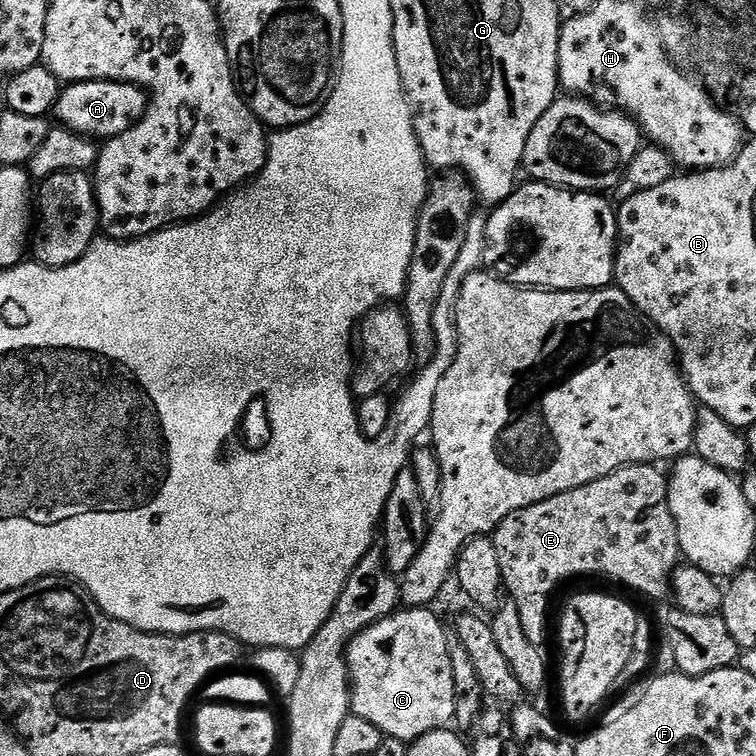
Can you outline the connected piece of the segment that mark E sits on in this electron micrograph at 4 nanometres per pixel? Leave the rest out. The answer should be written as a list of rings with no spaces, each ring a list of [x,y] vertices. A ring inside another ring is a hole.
[[[655,463],[651,464],[627,464],[624,468],[614,470],[586,486],[578,486],[574,490],[566,490],[562,494],[554,494],[554,498],[546,498],[534,506],[526,506],[514,514],[510,514],[491,533],[490,539],[494,542],[494,550],[498,550],[498,566],[502,566],[502,578],[504,588],[510,595],[511,603],[518,606],[518,614],[522,618],[522,630],[526,630],[526,638],[536,648],[543,649],[544,627],[548,624],[548,599],[552,596],[552,591],[559,586],[563,580],[568,580],[571,576],[609,576],[612,580],[617,580],[620,584],[625,584],[628,588],[633,588],[636,592],[641,592],[644,596],[668,596],[670,592],[670,581],[673,572],[677,569],[682,560],[680,550],[680,539],[676,523],[672,517],[672,511],[668,505],[668,481],[669,477],[659,472]]]

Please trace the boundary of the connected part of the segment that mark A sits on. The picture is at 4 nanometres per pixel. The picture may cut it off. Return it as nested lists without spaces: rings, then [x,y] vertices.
[[[78,80],[63,89],[54,109],[59,123],[97,142],[113,140],[118,134],[130,130],[144,117],[150,96],[138,84],[120,84],[116,80]]]

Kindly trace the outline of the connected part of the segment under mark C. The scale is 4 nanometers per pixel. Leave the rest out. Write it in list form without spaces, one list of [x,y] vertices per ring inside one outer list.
[[[428,606],[397,610],[360,633],[346,652],[352,686],[351,715],[366,718],[385,736],[405,742],[449,727],[456,718],[450,639],[432,610]]]

